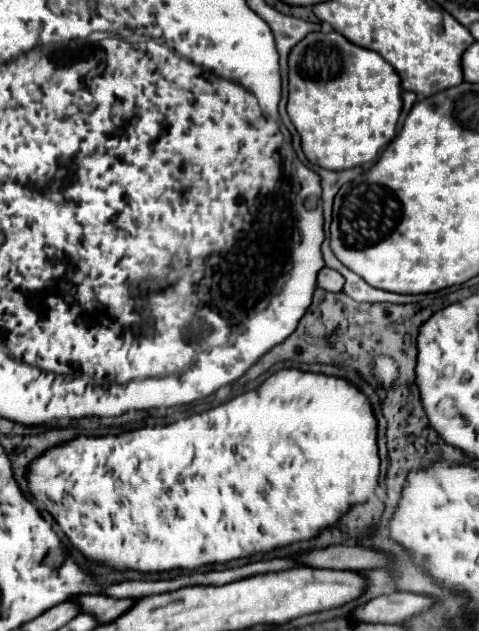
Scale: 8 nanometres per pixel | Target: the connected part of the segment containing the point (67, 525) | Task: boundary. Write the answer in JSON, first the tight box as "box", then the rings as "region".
{"box":[27,368,381,572],"region":[[[297,368],[277,370],[255,390],[239,394],[217,408],[201,414],[193,414],[185,420],[171,424],[143,426],[139,430],[107,436],[77,436],[69,442],[61,442],[47,448],[27,466],[29,492],[37,502],[45,504],[45,510],[53,516],[59,528],[65,532],[69,542],[79,548],[79,552],[93,560],[99,568],[111,570],[137,570],[137,572],[167,572],[173,568],[199,568],[205,564],[225,564],[237,558],[247,558],[255,554],[271,552],[273,548],[287,546],[299,540],[311,540],[321,530],[329,528],[355,504],[365,504],[377,490],[377,478],[381,470],[381,458],[377,450],[377,420],[373,416],[369,398],[347,378],[327,376],[317,372],[303,372]]]}

